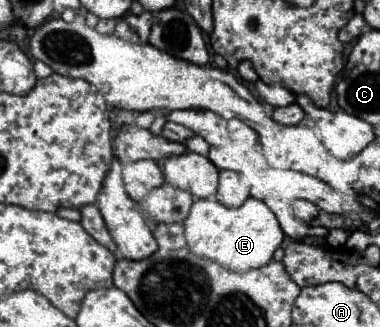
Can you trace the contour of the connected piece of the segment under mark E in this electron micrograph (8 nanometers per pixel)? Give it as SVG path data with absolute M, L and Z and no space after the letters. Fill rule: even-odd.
M196 199L192 203L190 215L184 221L184 235L188 249L194 255L216 261L236 273L246 273L268 265L284 239L276 215L258 199L246 199L236 209L230 209L214 199Z

